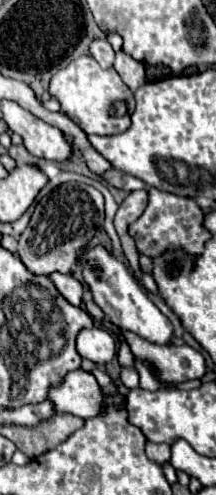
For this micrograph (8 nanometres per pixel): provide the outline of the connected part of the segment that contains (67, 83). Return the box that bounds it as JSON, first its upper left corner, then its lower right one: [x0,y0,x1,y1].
[49,56,135,136]

